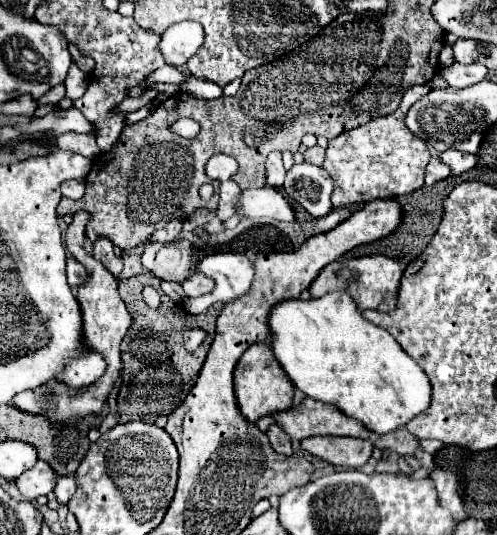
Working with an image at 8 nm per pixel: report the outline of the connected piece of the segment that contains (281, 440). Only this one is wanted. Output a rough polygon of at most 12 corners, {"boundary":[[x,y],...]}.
{"boundary":[[277,425],[267,429],[267,437],[277,453],[291,455],[291,439]]}

